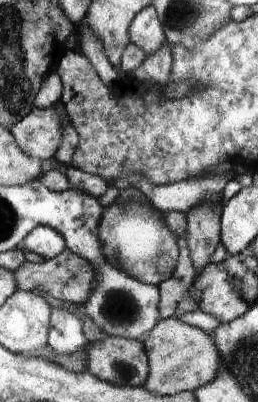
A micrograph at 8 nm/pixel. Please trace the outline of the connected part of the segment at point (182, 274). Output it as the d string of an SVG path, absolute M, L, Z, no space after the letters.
M186 232L177 236L178 264L172 279L168 279L158 288L160 289L159 320L174 317L177 304L189 292L195 283L197 270L191 260L187 244Z

